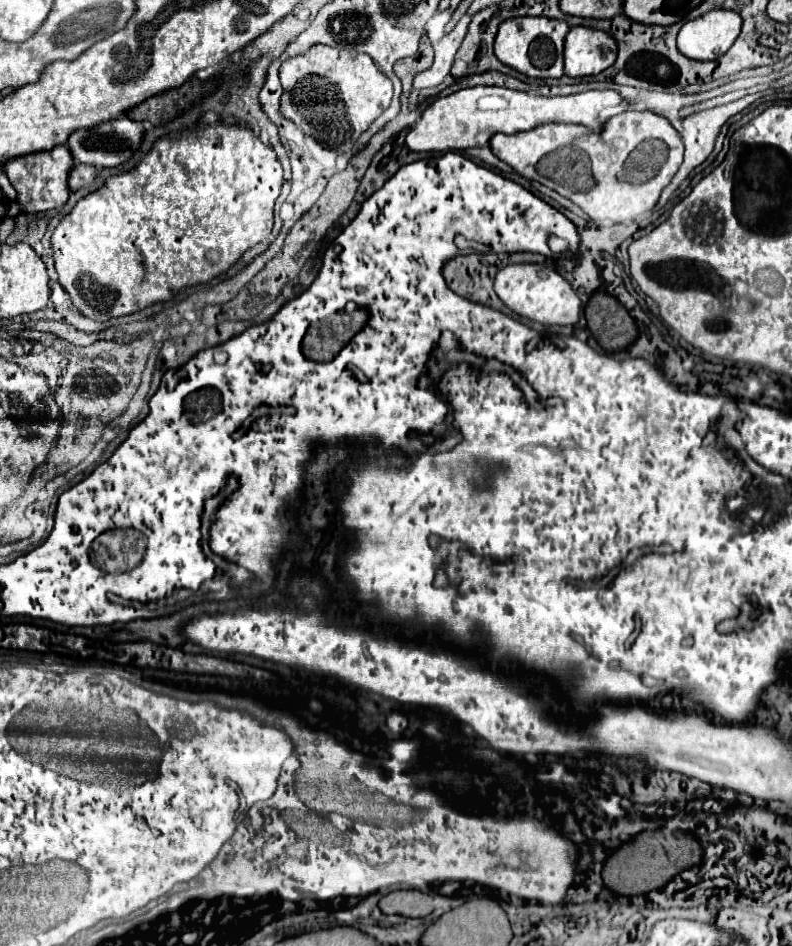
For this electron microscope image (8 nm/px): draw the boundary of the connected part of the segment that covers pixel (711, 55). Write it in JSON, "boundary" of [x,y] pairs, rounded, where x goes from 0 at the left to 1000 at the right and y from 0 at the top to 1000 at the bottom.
{"boundary":[[[898,11],[860,30],[855,51],[875,63],[903,63],[923,51],[933,34],[936,15],[928,11]]]}

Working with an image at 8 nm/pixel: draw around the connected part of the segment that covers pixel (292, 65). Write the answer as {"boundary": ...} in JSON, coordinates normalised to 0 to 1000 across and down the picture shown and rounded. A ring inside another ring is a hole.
{"boundary":[[[395,47],[385,57],[360,63],[352,72],[352,82],[357,91],[355,101],[355,121],[370,127],[388,144],[398,146],[405,154],[420,159],[443,159],[451,146],[468,133],[468,129],[494,110],[496,89],[481,78],[466,57],[428,53],[408,47]]]}

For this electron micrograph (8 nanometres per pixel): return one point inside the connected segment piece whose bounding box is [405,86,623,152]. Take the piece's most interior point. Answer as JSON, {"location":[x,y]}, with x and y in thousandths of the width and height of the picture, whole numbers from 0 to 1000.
{"location":[591,125]}

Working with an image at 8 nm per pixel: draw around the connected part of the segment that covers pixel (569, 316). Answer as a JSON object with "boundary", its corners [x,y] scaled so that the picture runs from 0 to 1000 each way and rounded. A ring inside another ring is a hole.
{"boundary":[[[643,279],[628,288],[625,309],[650,332],[681,342],[716,345],[731,338],[734,317],[721,300],[698,283],[688,279]]]}

